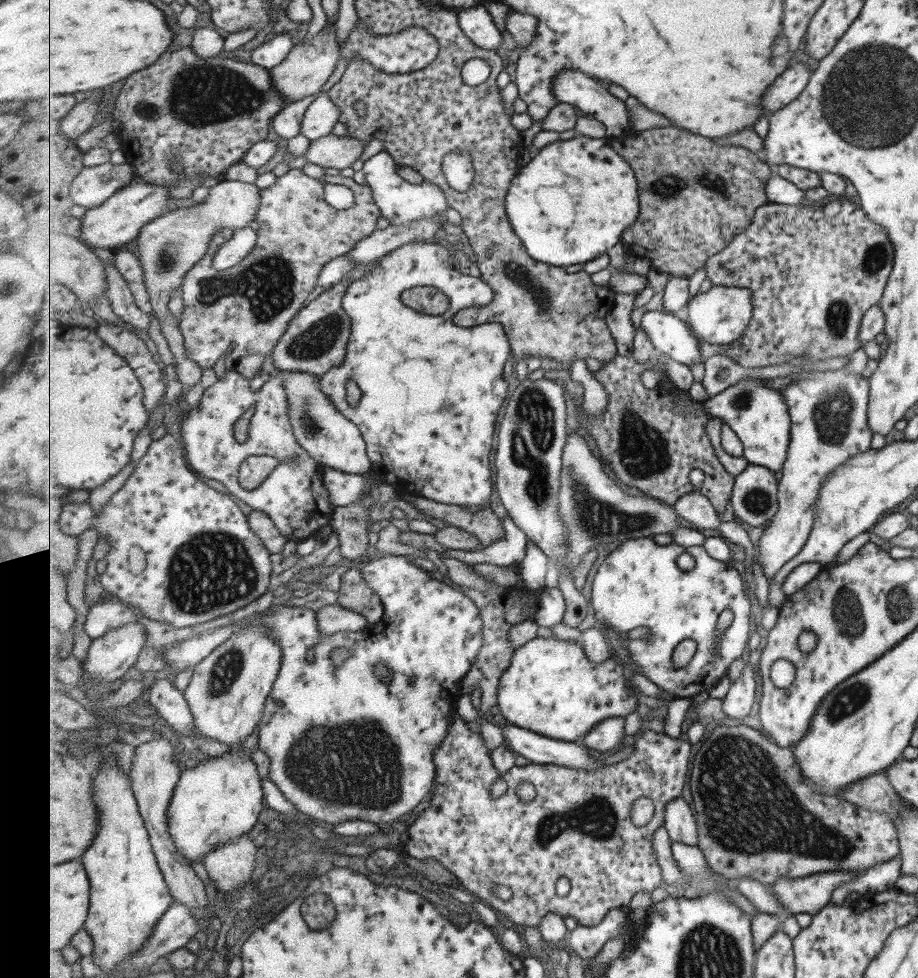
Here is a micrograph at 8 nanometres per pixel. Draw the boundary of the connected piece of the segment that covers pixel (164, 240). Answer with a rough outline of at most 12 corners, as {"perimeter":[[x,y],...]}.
{"perimeter":[[223,181],[206,204],[169,209],[136,240],[155,314],[221,228],[256,220],[255,182]]}

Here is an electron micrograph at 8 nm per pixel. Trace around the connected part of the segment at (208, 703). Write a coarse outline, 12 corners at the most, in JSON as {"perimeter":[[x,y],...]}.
{"perimeter":[[249,626],[194,668],[194,732],[241,746],[283,664]]}

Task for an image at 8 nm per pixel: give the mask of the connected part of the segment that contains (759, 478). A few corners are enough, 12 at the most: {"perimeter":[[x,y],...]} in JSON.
{"perimeter":[[749,464],[730,503],[749,527],[767,526],[780,507],[769,467]]}

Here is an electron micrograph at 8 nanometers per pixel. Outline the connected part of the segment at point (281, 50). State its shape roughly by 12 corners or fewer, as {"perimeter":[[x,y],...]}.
{"perimeter":[[287,32],[257,42],[251,62],[270,70],[294,48]]}

